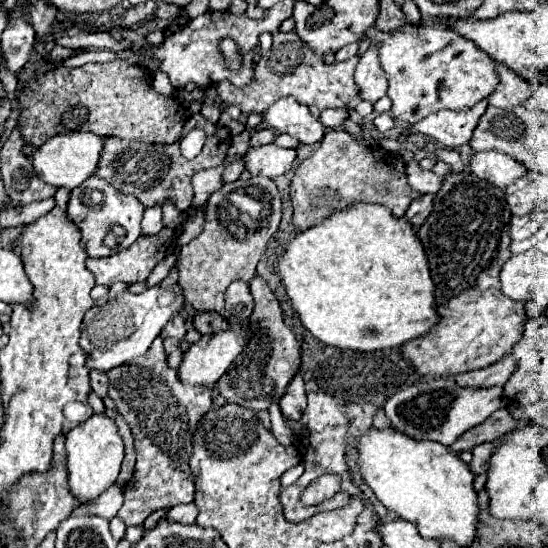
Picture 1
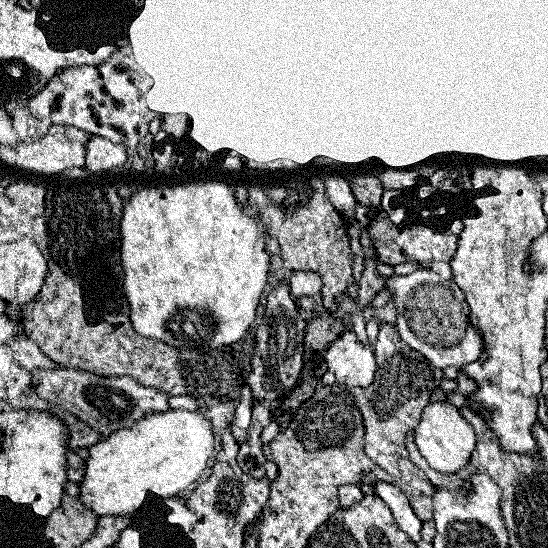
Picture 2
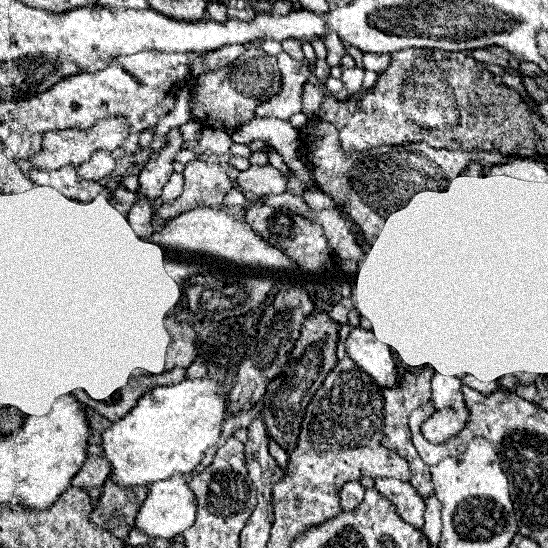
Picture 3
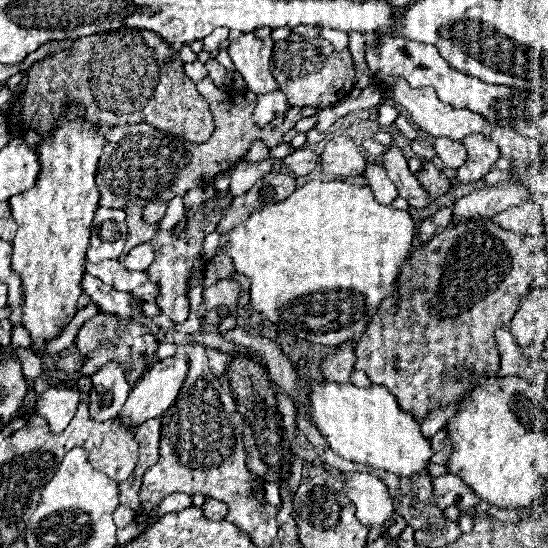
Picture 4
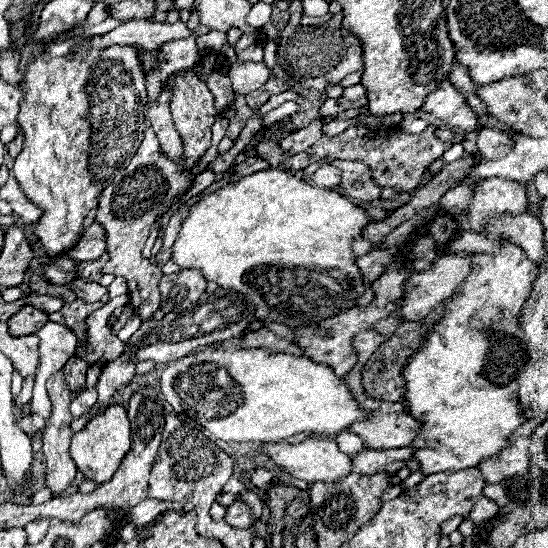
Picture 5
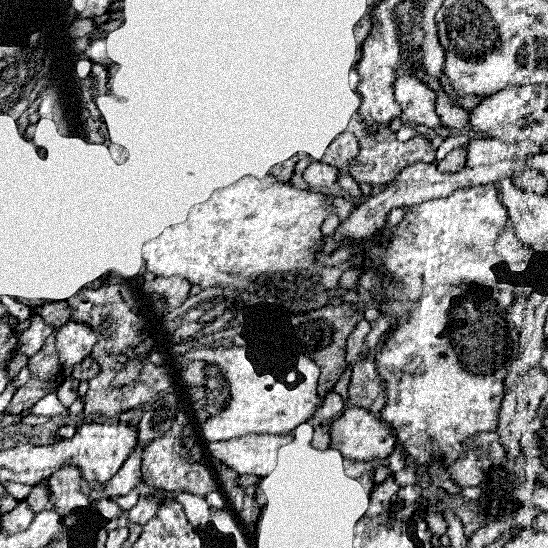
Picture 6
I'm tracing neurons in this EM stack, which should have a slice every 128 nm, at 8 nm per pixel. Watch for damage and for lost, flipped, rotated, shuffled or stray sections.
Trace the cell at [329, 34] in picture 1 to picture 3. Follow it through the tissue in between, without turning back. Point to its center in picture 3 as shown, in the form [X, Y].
[193, 9]

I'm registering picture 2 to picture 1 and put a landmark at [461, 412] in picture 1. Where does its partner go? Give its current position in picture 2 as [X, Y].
[85, 406]

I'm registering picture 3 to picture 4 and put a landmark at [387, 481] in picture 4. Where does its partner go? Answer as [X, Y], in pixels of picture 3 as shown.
[163, 469]

